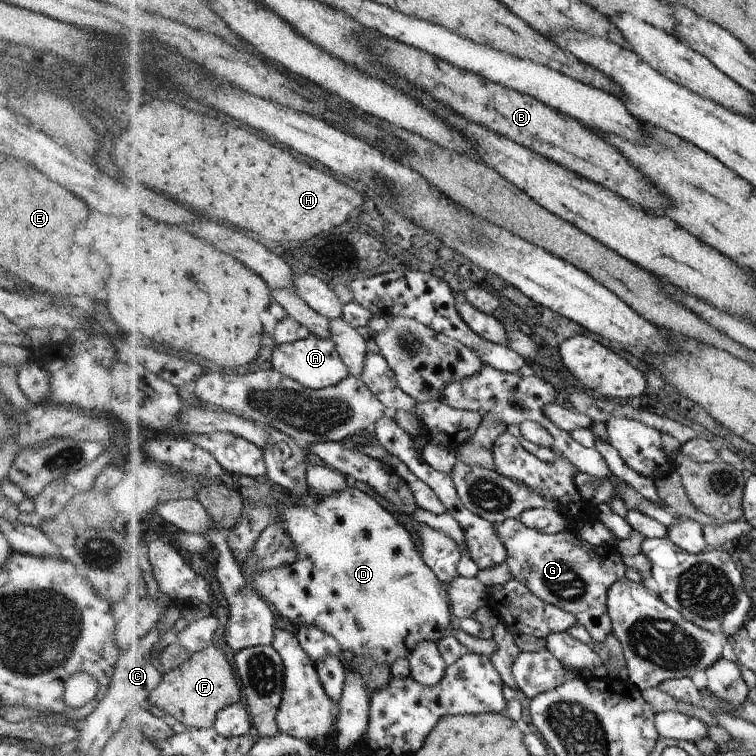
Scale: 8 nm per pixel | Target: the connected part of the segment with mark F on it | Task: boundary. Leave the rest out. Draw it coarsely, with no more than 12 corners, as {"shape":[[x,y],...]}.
{"shape":[[212,645],[165,673],[150,699],[190,729],[216,727],[242,700]]}

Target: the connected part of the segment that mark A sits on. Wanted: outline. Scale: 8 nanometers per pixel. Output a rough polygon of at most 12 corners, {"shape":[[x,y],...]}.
{"shape":[[333,338],[278,344],[272,363],[314,391],[351,375]]}

